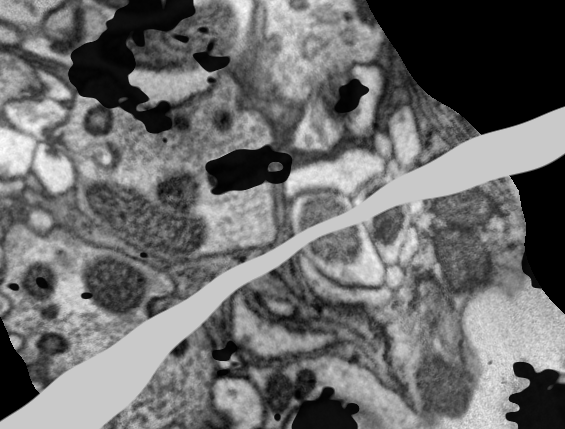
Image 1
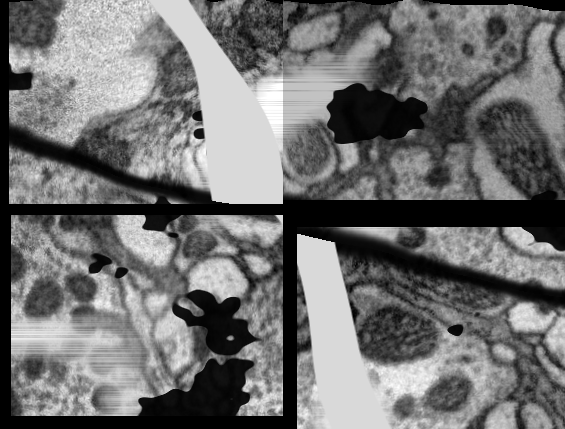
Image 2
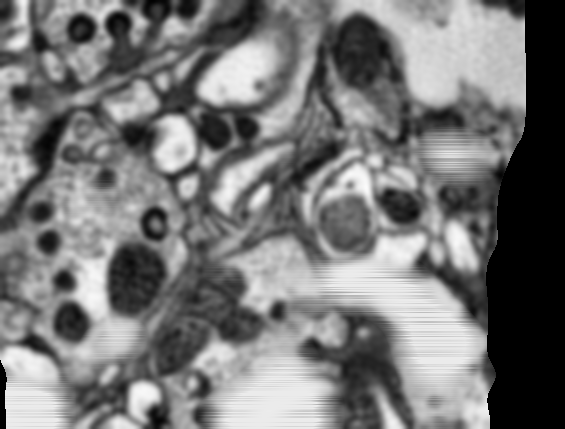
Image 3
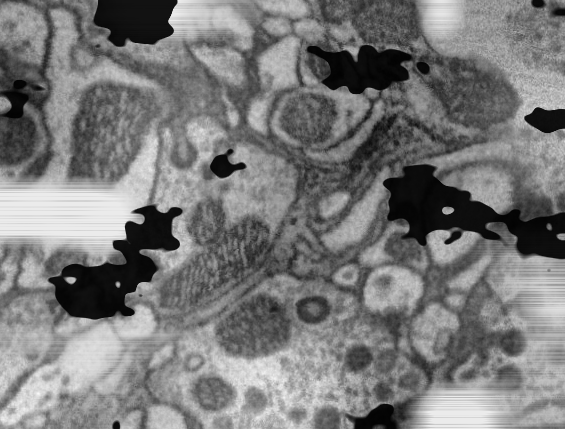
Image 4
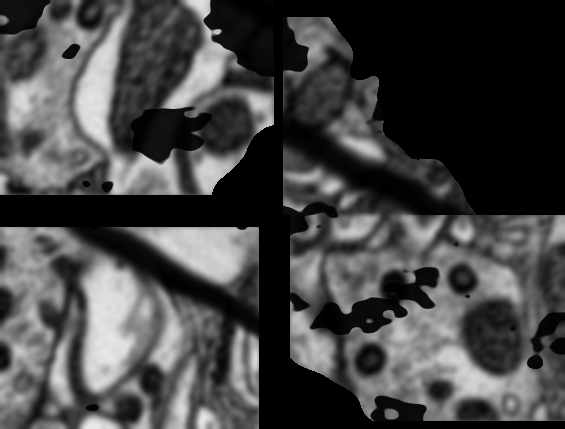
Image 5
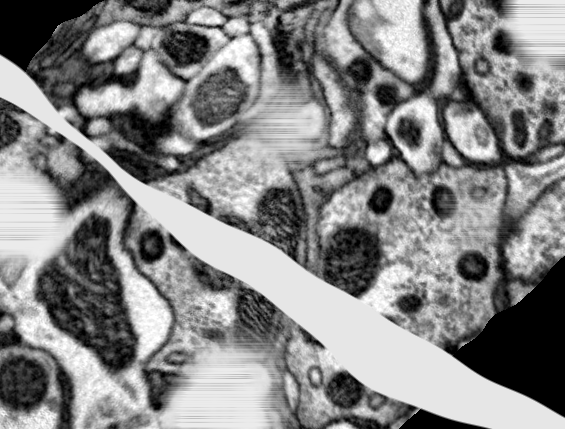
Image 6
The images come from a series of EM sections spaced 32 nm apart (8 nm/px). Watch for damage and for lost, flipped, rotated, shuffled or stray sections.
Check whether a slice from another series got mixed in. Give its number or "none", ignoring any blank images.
none

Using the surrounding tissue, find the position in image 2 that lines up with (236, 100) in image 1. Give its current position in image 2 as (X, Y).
(443, 153)

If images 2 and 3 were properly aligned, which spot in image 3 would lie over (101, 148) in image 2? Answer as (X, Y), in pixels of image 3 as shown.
(367, 49)

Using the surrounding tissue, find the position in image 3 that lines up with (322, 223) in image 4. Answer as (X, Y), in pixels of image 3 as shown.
(239, 213)

